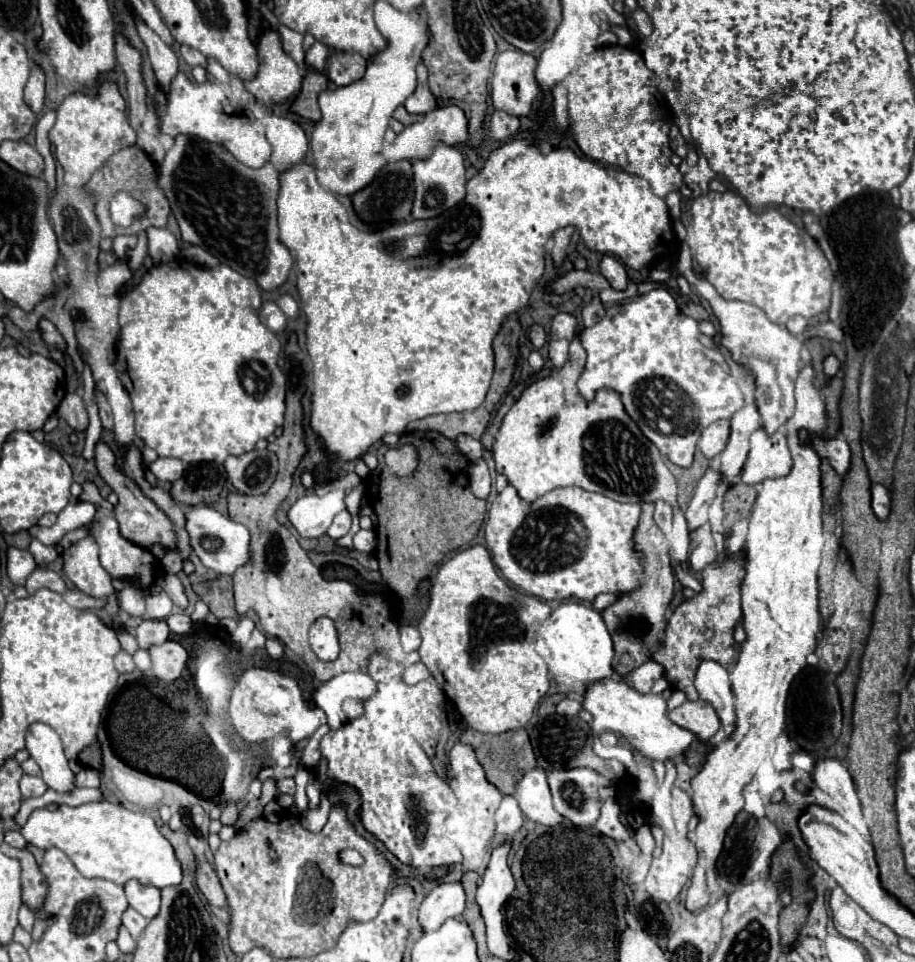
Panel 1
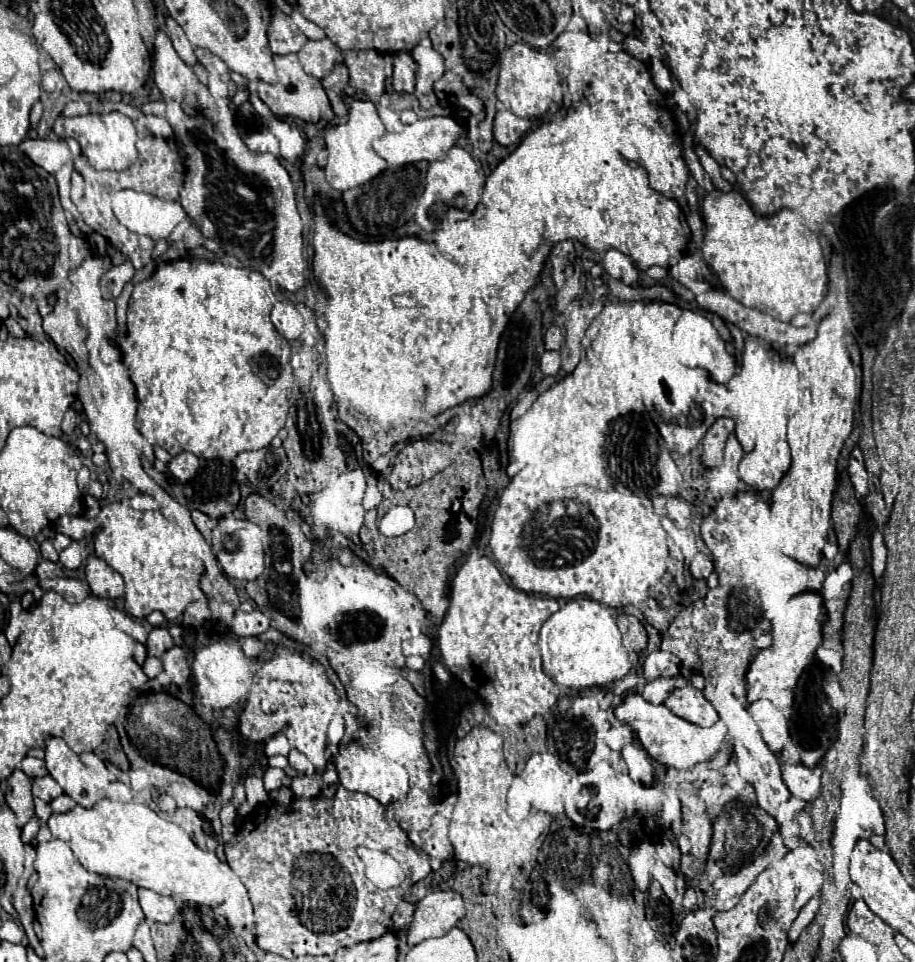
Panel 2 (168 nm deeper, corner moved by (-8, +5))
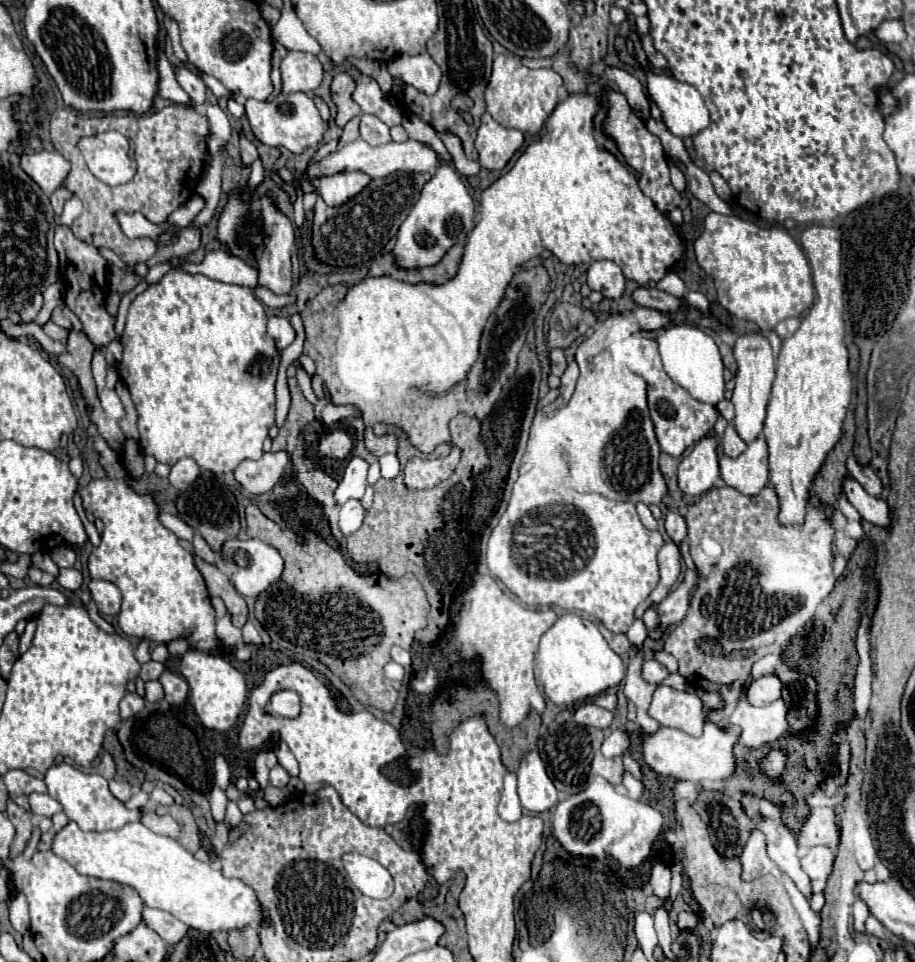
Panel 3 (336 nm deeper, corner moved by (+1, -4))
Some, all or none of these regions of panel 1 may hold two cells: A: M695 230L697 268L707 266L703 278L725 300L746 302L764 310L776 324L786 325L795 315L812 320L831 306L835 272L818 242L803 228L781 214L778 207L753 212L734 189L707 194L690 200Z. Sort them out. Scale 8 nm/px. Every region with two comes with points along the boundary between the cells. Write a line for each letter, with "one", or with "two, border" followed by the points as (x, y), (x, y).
A: one

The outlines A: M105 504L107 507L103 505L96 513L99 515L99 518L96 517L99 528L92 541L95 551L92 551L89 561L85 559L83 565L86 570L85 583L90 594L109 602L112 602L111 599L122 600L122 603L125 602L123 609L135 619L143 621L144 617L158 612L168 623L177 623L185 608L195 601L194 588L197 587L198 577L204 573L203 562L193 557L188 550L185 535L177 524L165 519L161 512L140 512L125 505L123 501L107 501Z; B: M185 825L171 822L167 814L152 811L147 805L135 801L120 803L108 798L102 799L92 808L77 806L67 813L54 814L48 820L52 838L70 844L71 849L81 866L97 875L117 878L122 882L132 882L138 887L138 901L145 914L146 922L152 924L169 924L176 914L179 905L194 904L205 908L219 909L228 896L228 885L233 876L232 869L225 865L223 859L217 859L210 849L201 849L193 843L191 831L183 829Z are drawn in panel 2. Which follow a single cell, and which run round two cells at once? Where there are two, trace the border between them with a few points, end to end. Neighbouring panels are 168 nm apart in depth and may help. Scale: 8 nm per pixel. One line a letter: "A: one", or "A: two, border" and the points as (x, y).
A: two, border (91, 554), (104, 560), (122, 576), (124, 585), (122, 599)
B: two, border (138, 888), (149, 888), (160, 894), (170, 896), (178, 905)

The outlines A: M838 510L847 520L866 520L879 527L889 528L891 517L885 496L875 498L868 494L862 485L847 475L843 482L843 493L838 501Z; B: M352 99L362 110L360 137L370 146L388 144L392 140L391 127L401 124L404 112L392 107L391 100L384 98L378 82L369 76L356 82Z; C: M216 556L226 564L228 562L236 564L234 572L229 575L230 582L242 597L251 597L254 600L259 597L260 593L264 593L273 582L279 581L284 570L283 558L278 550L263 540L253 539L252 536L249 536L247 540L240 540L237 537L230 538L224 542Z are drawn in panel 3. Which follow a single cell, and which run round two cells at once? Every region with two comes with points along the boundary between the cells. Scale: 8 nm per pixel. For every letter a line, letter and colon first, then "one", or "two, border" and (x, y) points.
A: two, border (842, 493), (852, 506), (861, 518)
B: two, border (362, 113), (371, 113), (390, 127)
C: one

